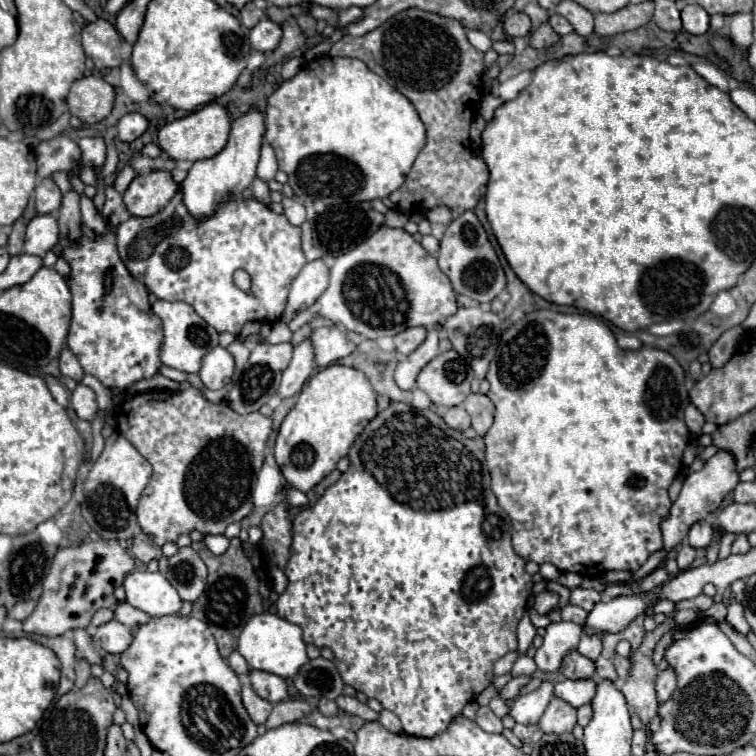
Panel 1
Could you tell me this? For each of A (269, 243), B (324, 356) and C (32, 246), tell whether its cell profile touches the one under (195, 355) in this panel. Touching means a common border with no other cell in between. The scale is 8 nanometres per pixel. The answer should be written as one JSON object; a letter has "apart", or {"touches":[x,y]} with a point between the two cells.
{"A":{"touches":[191,307]},"B":"apart","C":"apart"}

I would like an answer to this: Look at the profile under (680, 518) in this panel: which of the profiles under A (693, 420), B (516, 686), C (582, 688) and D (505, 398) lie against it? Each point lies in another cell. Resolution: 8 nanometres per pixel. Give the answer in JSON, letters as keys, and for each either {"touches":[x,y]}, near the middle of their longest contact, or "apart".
{"A":"apart","B":"apart","C":"apart","D":{"touches":[660,525]}}

